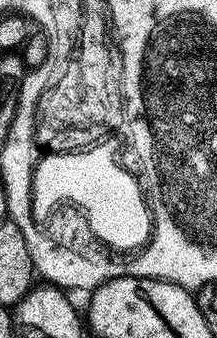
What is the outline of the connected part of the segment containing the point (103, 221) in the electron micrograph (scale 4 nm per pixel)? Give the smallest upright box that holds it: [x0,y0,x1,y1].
[30,140,153,253]

